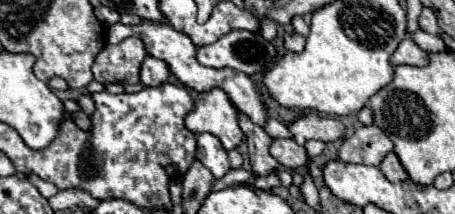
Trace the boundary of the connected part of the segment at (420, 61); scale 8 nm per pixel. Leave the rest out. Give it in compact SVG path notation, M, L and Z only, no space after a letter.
M404 38L394 54L390 56L390 64L410 64L410 66L424 66L428 64L428 56L424 50L420 50L410 38Z

